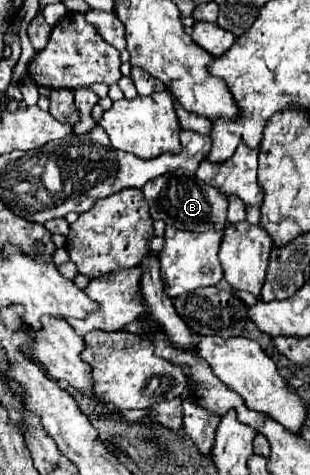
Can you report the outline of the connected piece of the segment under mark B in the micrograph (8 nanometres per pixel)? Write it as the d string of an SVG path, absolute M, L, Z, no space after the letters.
M178 169L166 175L156 177L154 181L148 181L142 189L148 205L150 205L150 215L152 219L162 219L166 225L172 225L176 229L188 229L188 231L206 231L208 227L226 225L226 209L228 209L228 199L226 195L208 185L200 183L194 173Z

